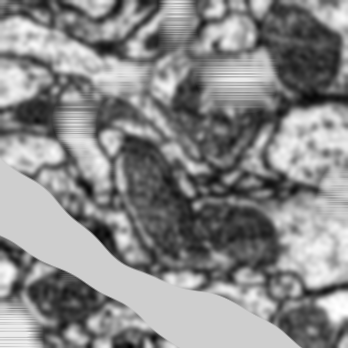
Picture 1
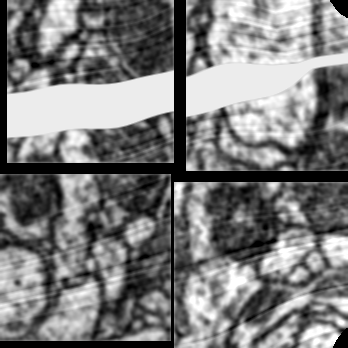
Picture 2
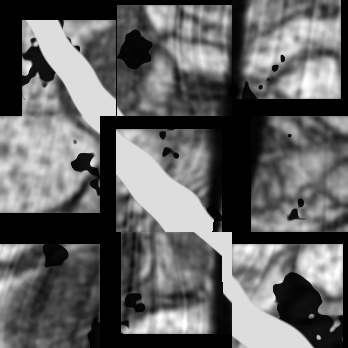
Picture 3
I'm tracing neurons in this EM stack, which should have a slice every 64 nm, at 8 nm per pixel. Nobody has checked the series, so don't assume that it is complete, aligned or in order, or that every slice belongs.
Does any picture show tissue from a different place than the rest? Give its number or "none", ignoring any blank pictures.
none

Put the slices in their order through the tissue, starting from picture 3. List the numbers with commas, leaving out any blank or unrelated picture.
3, 2, 1

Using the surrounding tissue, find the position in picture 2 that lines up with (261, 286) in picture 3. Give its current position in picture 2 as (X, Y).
(27, 215)

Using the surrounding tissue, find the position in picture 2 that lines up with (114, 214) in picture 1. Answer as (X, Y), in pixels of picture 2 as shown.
(86, 195)

